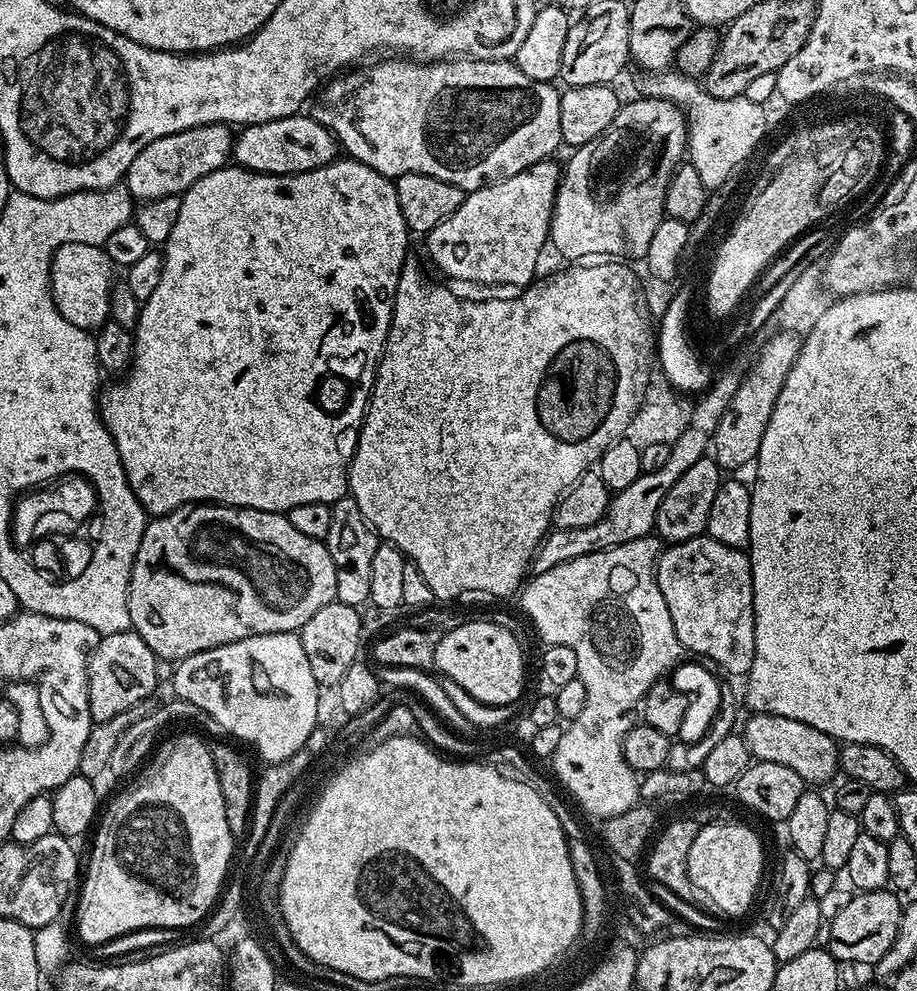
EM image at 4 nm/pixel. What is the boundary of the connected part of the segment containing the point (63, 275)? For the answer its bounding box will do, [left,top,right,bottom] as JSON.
[52,242,114,330]

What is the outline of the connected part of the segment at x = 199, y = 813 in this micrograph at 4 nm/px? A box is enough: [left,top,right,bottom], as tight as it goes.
[76,736,234,944]

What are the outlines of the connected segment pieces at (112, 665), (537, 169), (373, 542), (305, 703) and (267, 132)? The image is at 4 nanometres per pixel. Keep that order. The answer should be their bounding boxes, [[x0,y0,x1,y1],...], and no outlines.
[[88,631,158,724],[426,160,562,286],[326,495,382,608],[170,632,321,764],[232,114,338,176]]

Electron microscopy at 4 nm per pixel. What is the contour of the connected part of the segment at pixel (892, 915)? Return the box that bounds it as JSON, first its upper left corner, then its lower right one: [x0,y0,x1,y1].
[826,888,901,966]

